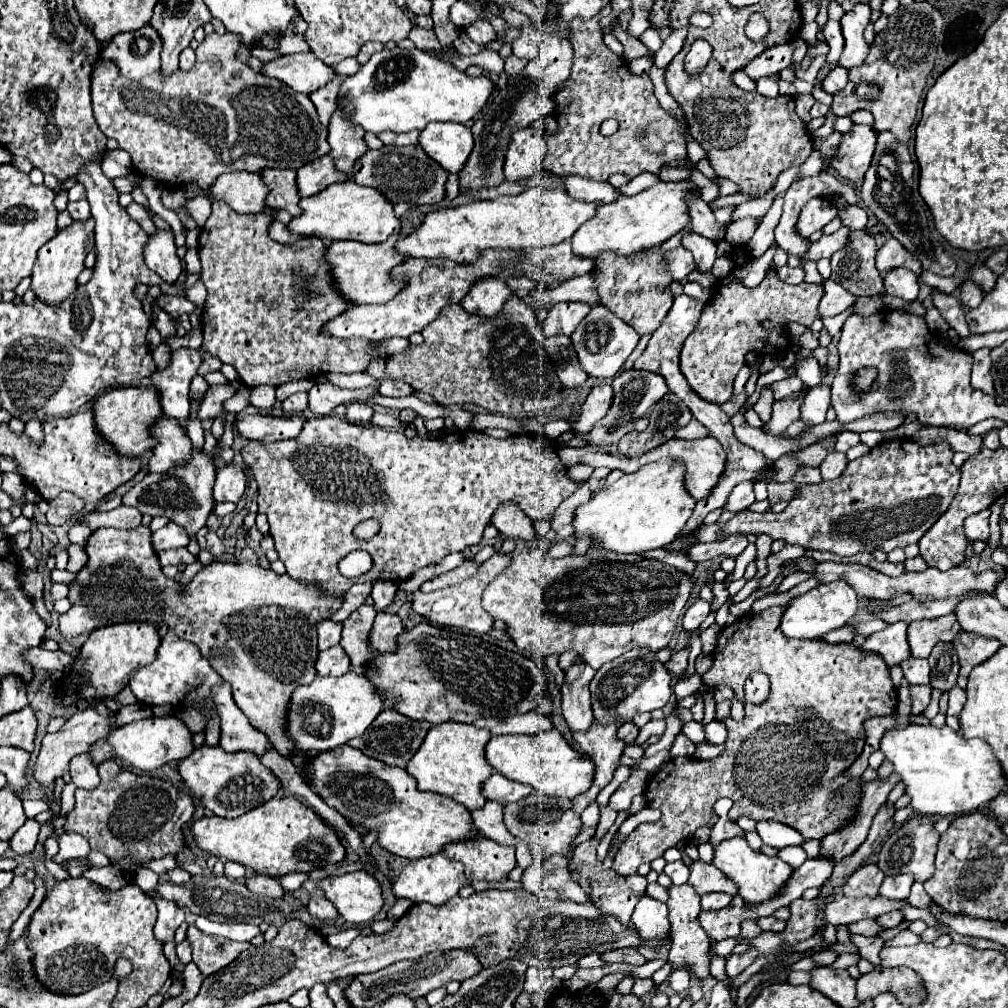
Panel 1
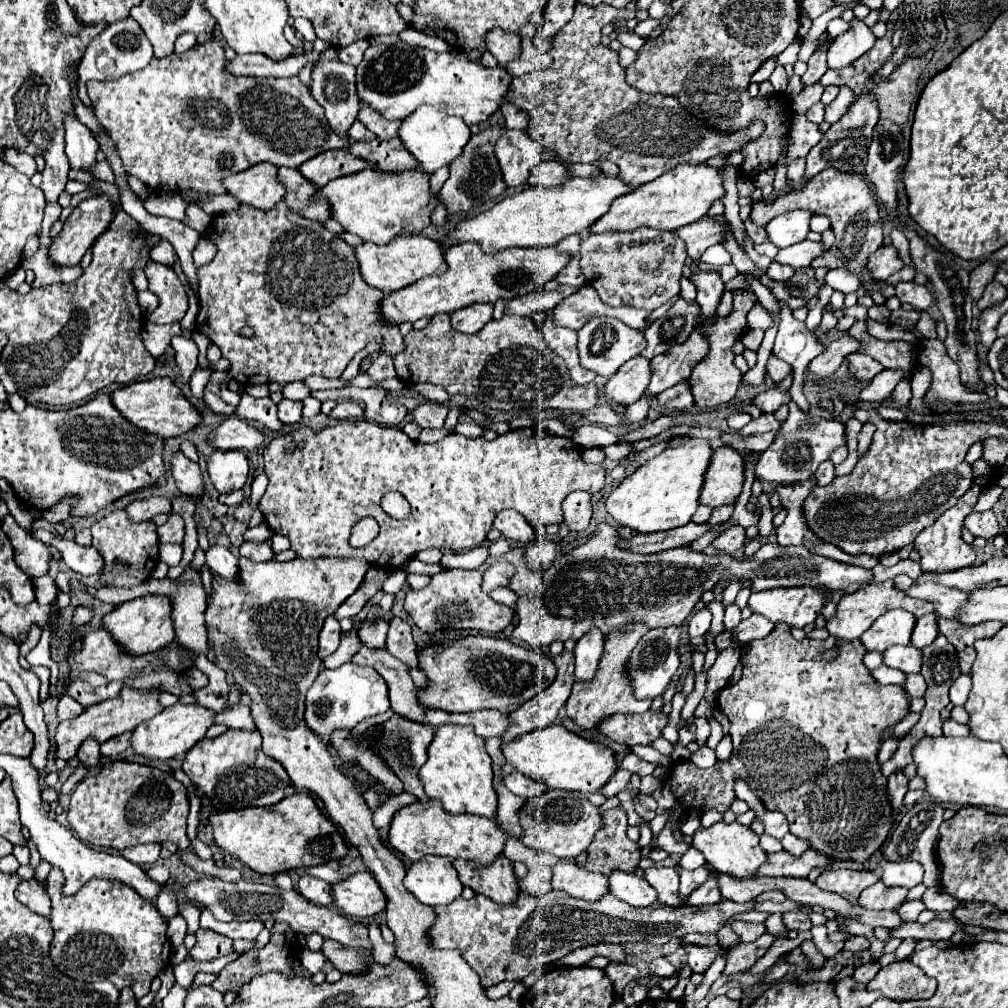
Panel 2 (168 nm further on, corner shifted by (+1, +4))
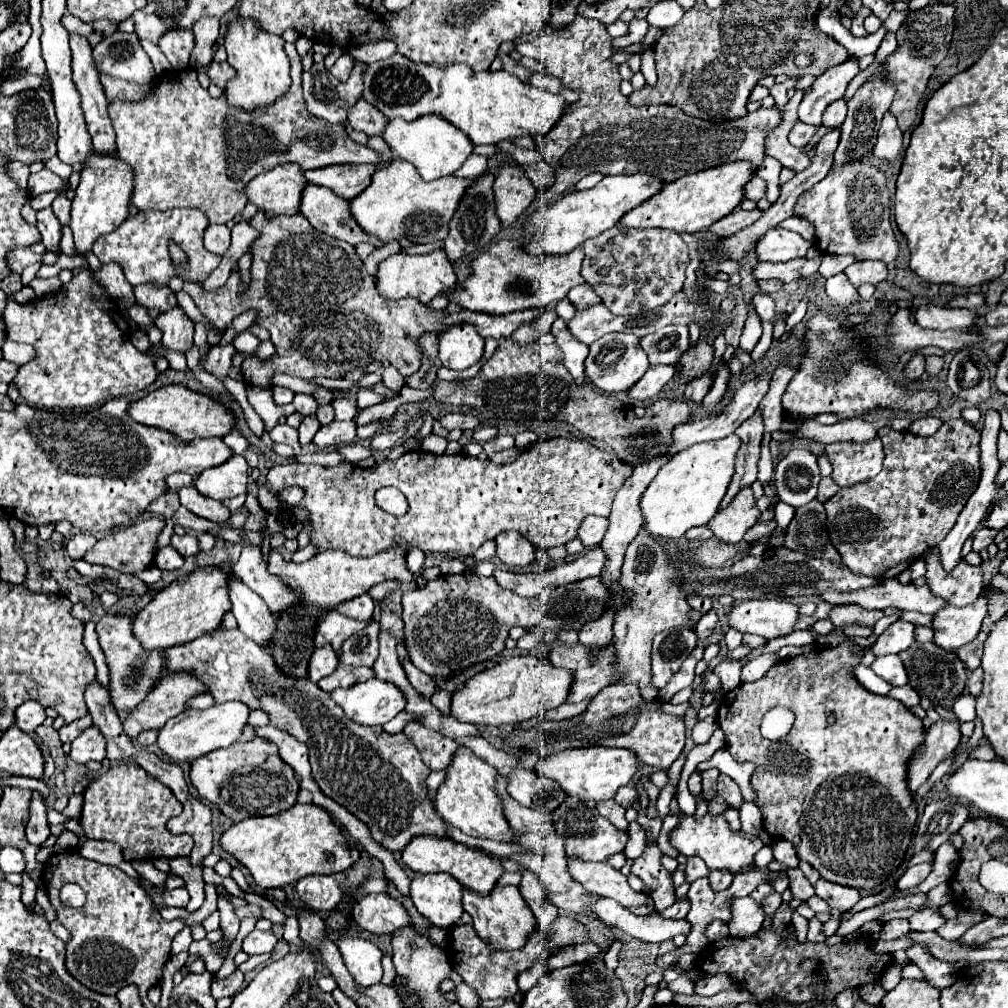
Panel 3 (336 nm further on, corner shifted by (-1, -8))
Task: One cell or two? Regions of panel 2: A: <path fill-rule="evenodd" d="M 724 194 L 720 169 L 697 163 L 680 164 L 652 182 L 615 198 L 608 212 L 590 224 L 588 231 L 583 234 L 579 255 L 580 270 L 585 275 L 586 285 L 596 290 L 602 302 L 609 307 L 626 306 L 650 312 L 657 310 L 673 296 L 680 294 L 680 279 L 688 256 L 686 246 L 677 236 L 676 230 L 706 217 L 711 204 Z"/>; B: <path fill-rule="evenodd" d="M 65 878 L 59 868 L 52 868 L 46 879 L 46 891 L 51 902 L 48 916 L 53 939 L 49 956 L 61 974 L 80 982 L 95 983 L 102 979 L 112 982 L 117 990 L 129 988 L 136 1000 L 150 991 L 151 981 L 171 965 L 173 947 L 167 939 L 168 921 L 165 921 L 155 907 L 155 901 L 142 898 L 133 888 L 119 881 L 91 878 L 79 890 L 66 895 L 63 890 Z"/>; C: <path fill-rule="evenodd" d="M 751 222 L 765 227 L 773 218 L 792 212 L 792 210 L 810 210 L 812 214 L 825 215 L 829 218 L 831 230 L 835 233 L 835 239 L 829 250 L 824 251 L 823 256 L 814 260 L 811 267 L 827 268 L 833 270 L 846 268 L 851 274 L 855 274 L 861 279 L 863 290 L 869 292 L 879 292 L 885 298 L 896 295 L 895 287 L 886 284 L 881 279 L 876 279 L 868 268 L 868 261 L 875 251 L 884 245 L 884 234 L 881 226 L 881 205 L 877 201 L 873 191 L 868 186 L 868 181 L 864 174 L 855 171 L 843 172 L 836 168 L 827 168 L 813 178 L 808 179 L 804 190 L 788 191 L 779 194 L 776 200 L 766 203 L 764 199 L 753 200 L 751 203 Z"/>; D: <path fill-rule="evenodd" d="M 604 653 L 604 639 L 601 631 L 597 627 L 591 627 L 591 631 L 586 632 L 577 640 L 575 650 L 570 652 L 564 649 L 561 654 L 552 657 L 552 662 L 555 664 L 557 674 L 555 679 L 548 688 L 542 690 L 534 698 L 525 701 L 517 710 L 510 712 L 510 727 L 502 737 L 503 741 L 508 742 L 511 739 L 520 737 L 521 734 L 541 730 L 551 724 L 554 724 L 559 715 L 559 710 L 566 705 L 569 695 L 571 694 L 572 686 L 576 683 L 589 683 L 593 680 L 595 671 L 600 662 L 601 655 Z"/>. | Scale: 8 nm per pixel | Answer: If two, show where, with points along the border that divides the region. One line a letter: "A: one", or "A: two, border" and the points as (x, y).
A: two, border (587, 232), (628, 231), (642, 226), (675, 232)
B: one
C: one
D: two, border (572, 652), (574, 659), (572, 675), (575, 683)

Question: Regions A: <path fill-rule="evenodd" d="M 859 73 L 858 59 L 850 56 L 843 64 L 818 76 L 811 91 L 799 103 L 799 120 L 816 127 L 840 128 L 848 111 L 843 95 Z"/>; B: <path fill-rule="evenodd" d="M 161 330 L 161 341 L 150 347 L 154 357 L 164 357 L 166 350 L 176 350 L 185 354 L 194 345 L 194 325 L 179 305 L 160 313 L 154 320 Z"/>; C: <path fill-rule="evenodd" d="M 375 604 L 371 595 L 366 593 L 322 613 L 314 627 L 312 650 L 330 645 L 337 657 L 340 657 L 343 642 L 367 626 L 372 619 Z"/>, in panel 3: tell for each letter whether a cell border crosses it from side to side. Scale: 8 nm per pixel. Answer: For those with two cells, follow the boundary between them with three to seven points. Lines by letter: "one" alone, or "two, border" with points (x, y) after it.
A: two, border (842, 99), (835, 99), (823, 111), (821, 114), (822, 124)
B: one
C: two, border (336, 608), (340, 613), (348, 617), (367, 621)

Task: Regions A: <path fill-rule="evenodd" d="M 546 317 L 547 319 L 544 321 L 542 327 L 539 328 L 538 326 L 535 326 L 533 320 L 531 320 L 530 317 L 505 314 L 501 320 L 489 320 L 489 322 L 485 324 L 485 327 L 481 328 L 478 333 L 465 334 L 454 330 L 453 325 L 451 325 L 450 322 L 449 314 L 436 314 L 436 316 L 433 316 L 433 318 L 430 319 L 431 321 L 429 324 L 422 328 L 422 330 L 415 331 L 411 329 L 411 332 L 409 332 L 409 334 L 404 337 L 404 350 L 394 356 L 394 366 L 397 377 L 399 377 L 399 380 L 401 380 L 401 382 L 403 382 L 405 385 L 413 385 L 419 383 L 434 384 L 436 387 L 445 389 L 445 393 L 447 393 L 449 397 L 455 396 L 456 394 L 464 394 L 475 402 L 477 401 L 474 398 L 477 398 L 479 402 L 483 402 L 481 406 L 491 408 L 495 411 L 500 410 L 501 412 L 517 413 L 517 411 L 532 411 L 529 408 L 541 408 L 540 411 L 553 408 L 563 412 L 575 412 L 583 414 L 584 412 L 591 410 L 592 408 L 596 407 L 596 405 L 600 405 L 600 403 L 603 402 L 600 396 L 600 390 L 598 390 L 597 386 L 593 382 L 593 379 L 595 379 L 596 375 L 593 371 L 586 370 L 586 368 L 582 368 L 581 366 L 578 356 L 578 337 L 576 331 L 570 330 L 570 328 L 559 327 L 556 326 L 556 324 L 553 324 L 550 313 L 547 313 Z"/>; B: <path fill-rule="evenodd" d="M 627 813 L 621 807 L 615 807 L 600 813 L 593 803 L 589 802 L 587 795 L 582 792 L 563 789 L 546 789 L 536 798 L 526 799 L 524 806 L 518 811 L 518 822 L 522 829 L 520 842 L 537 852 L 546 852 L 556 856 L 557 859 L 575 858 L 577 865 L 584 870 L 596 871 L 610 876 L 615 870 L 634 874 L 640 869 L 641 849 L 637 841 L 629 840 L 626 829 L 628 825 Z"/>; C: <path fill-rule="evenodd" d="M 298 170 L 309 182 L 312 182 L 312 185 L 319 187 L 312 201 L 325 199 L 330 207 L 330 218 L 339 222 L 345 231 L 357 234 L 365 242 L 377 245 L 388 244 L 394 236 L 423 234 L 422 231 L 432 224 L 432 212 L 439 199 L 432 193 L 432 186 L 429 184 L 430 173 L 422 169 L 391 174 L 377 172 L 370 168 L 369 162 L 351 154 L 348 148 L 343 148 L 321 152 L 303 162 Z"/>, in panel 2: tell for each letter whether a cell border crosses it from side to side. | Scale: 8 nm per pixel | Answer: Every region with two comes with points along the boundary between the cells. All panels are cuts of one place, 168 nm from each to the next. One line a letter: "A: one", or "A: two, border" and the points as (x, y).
A: two, border (540, 328), (545, 344), (562, 359), (569, 376), (579, 385), (592, 381)
B: two, border (602, 813), (601, 827), (593, 835), (587, 847), (574, 857)
C: two, border (369, 168), (337, 176), (324, 186), (319, 187)

